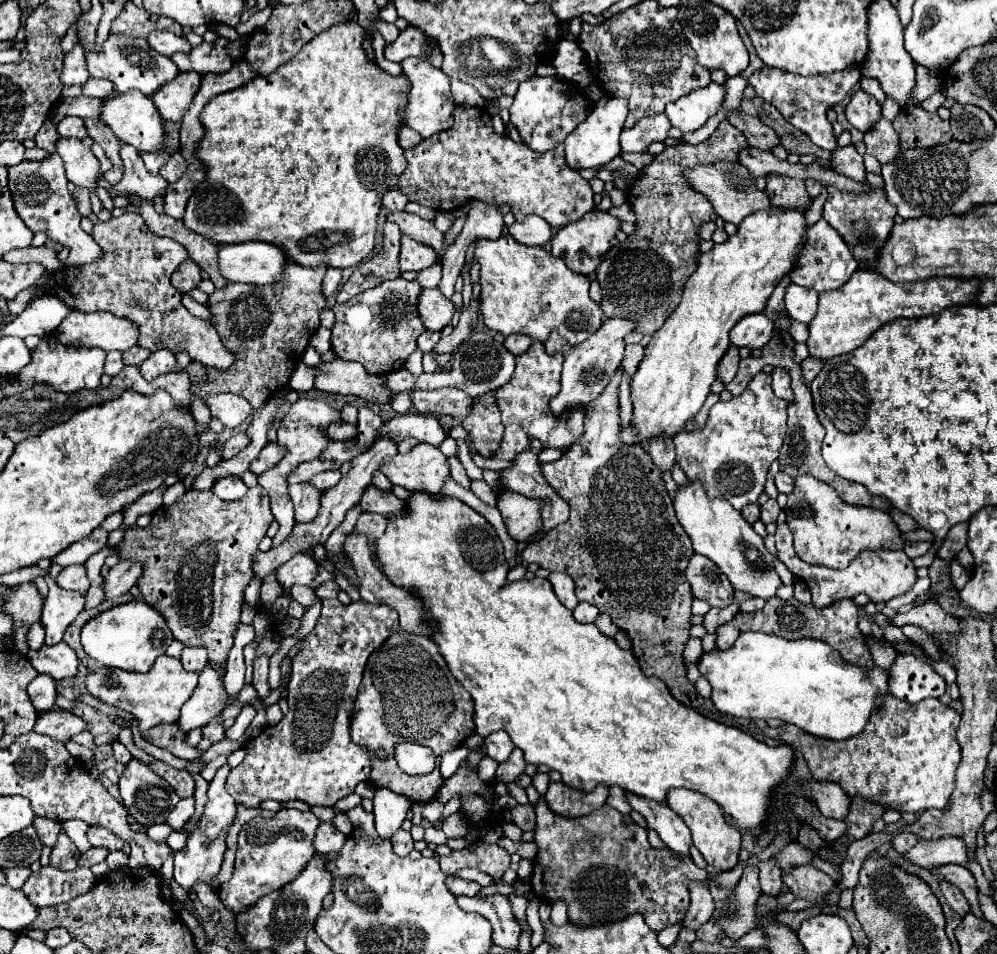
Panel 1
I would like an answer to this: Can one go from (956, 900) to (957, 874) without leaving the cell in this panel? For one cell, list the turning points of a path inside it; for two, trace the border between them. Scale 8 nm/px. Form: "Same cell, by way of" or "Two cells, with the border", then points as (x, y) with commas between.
Two cells, with the border (941, 880), (947, 879), (951, 884), (959, 888), (969, 903), (970, 911)

